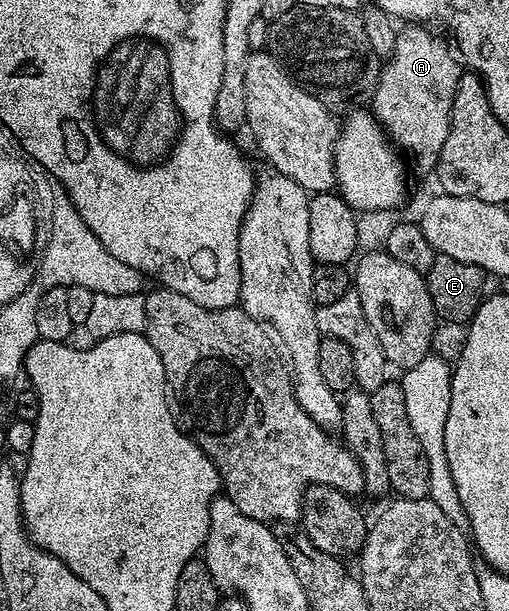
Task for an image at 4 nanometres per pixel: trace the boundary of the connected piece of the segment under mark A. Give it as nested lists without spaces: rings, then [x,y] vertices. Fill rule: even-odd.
[[[429,27],[403,28],[395,38],[395,49],[381,65],[372,97],[372,111],[386,136],[402,152],[410,152],[411,162],[420,171],[433,173],[438,166],[444,138],[448,138],[452,102],[464,68],[459,57],[453,51],[450,53],[445,42],[433,36]]]

